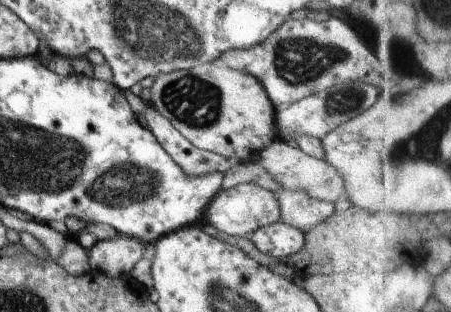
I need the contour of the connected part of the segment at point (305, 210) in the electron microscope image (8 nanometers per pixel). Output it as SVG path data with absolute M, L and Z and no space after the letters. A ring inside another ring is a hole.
M280 186L273 192L278 203L279 220L302 232L316 227L333 212L332 203L308 197L304 191L292 191Z

